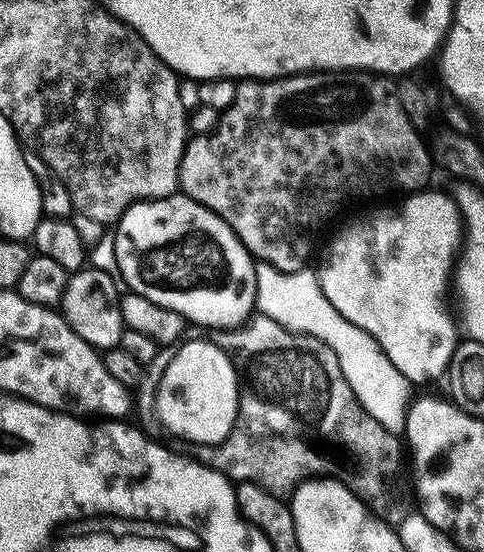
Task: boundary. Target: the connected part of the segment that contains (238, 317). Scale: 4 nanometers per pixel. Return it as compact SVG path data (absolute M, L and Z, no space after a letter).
M183 193L169 195L166 199L147 199L144 203L131 205L127 209L127 213L123 213L123 217L117 220L115 230L117 232L113 235L113 259L117 262L118 272L116 271L116 274L120 276L123 283L123 278L125 278L126 288L129 291L147 297L147 301L155 301L155 305L163 305L163 309L175 309L175 313L182 315L190 324L198 323L199 326L205 327L204 329L240 327L254 314L257 301L257 263L249 250L239 241L237 234L227 225L227 221L223 221L218 215L211 213L211 209L199 205L194 199L187 198Z

